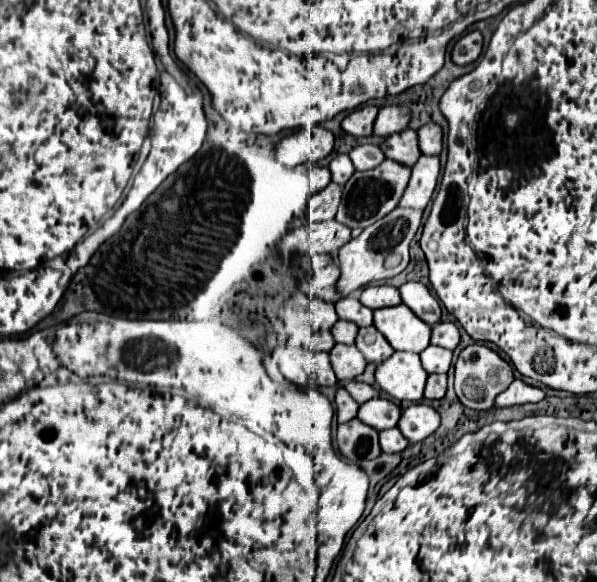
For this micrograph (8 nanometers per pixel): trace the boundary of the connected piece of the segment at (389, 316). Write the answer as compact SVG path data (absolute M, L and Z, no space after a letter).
M402 303L374 311L374 327L396 351L420 353L430 345L430 325L420 321Z

